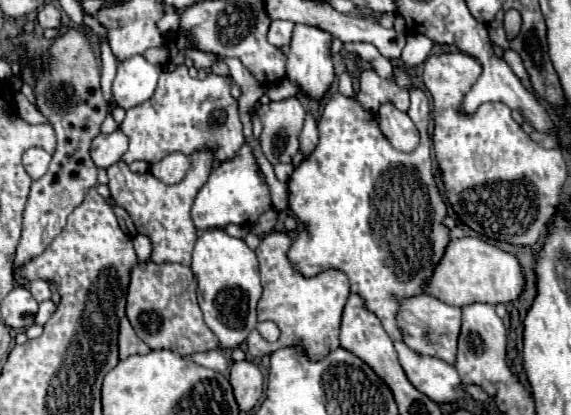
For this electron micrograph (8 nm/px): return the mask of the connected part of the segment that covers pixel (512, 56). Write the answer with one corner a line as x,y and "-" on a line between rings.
508,49
508,51
504,51
504,55
502,55
502,59
512,67
512,71
518,75
518,79
524,83
524,87
528,89
528,91
532,91
532,87
530,87
530,79
528,79
528,73
526,73
526,69
524,69
524,65
522,65
522,59
520,59
520,55
516,53
516,51
512,51
512,49

